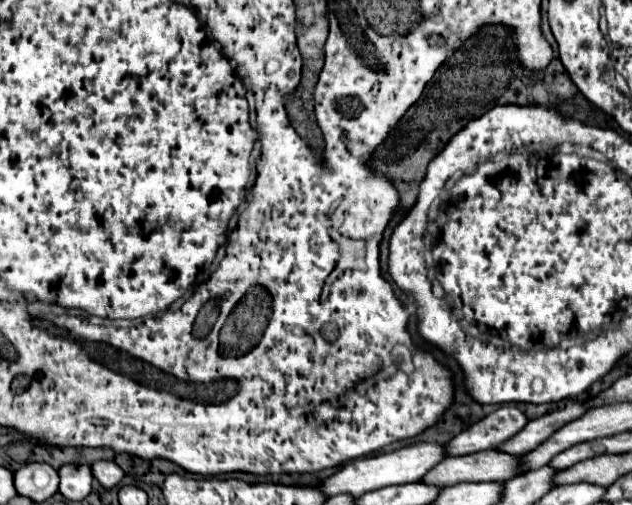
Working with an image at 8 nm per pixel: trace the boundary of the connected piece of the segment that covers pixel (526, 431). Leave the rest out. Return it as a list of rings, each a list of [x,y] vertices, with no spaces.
[[[571,403],[537,419],[531,419],[515,437],[497,445],[497,449],[509,455],[523,455],[535,449],[541,441],[545,441],[545,437],[549,437],[553,429],[559,429],[559,425],[565,425],[565,421],[571,421],[573,417],[581,417],[581,413],[585,411],[587,411],[585,403]]]

